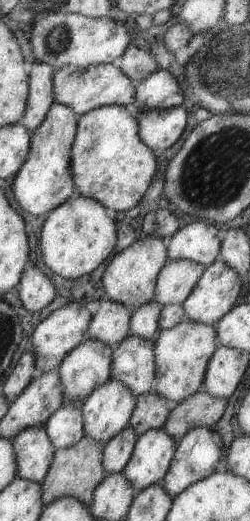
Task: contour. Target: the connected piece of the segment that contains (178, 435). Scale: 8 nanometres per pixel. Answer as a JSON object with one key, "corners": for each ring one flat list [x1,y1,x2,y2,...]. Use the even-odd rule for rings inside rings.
{"corners":[[203,389,170,406,164,433,177,444,194,427,212,428,221,418,226,399,210,397]]}

